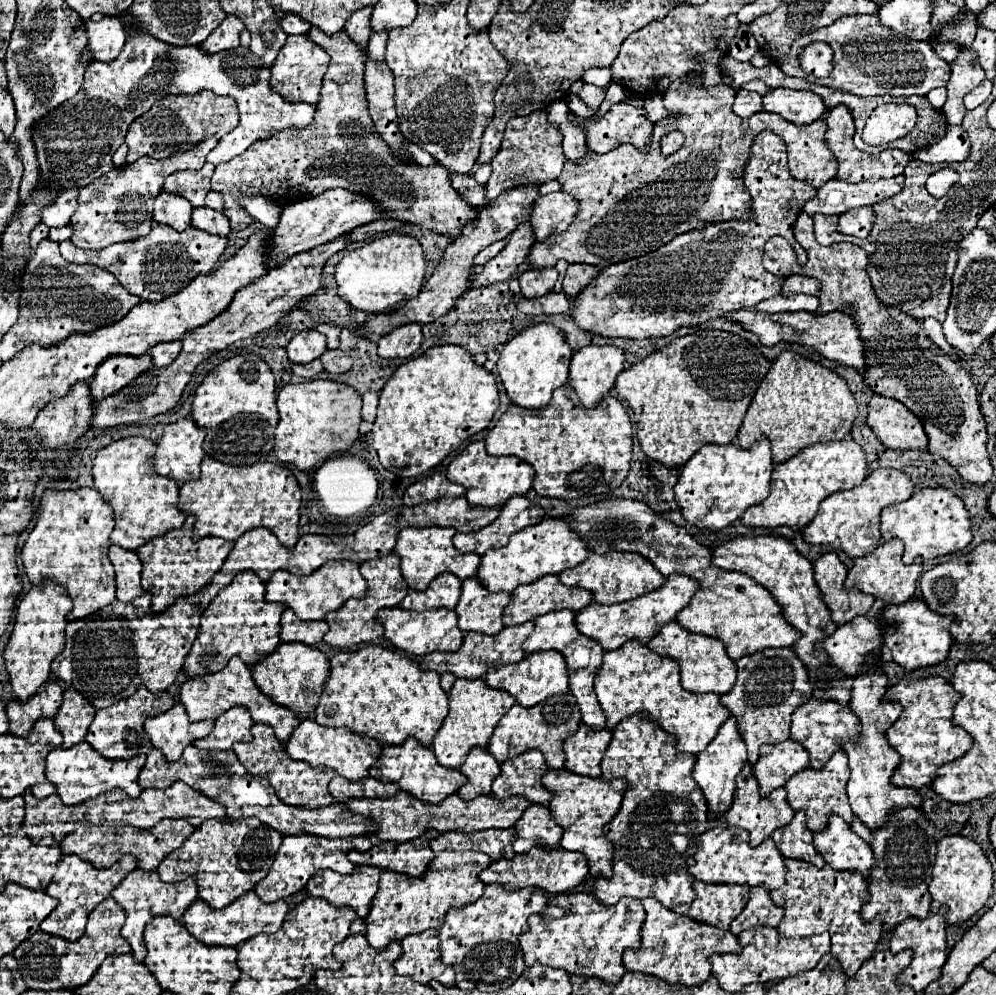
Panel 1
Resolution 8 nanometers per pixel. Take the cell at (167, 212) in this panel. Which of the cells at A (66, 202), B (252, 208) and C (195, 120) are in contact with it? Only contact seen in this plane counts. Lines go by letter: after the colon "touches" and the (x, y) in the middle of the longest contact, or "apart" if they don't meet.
A: apart
B: apart
C: apart

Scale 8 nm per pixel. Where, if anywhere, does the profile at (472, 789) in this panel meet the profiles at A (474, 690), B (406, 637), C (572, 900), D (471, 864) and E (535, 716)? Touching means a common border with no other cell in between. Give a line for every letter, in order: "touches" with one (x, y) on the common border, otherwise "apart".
A: touches (469, 751)
B: apart
C: apart
D: apart
E: touches (492, 755)

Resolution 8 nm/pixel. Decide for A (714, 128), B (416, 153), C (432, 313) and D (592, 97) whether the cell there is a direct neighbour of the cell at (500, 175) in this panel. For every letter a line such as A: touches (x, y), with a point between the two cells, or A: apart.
A: touches (562, 170)
B: apart
C: touches (513, 188)
D: apart

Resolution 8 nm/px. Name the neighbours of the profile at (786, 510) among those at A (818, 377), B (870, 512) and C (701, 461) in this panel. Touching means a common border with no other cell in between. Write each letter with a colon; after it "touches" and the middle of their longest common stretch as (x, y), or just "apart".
A: touches (812, 444)
B: touches (833, 493)
C: touches (765, 497)

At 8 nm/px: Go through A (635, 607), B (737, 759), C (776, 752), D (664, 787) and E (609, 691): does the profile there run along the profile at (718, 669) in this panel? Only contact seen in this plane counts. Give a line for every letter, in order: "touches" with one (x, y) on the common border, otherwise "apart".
A: touches (659, 630)
B: apart
C: apart
D: apart
E: touches (679, 673)

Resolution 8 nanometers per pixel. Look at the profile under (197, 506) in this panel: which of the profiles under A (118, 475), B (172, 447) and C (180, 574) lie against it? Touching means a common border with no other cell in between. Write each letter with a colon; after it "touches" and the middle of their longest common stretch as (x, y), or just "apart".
A: touches (178, 501)
B: touches (199, 473)
C: touches (207, 535)

